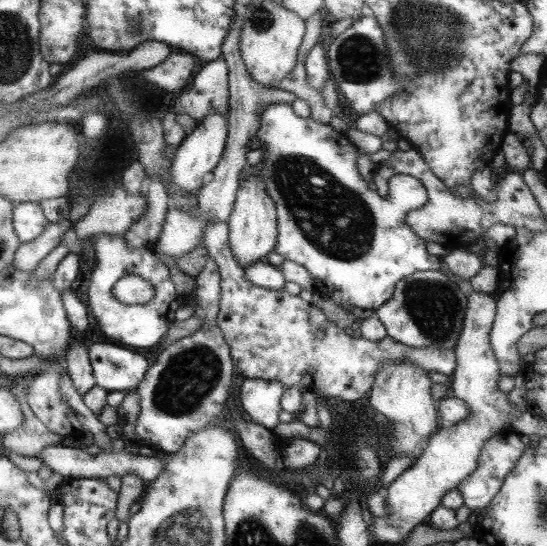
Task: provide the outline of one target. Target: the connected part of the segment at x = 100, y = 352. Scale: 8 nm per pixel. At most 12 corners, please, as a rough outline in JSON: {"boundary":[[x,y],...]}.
{"boundary":[[113,344],[87,346],[95,386],[136,388],[151,363]]}

